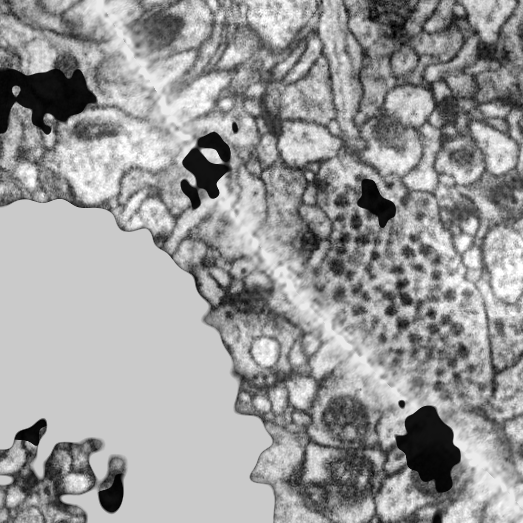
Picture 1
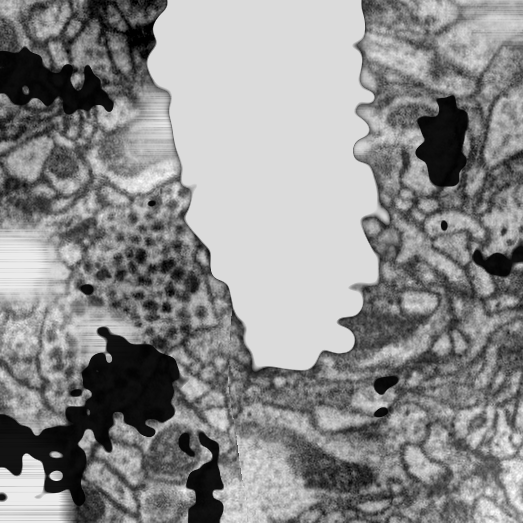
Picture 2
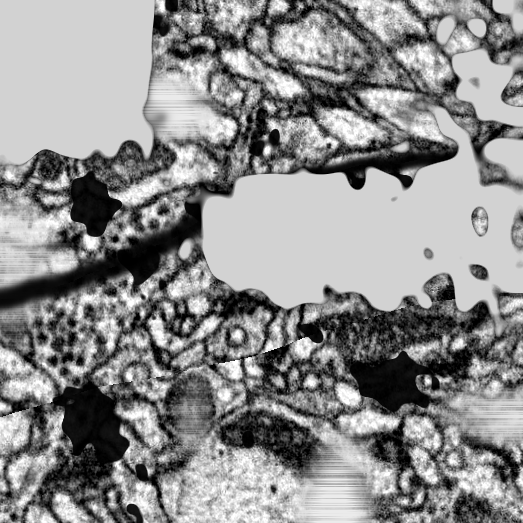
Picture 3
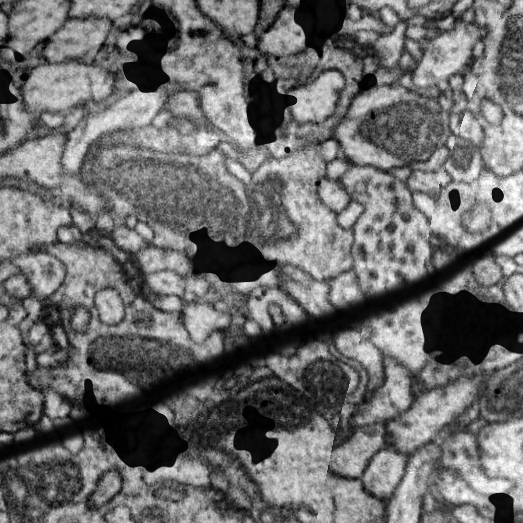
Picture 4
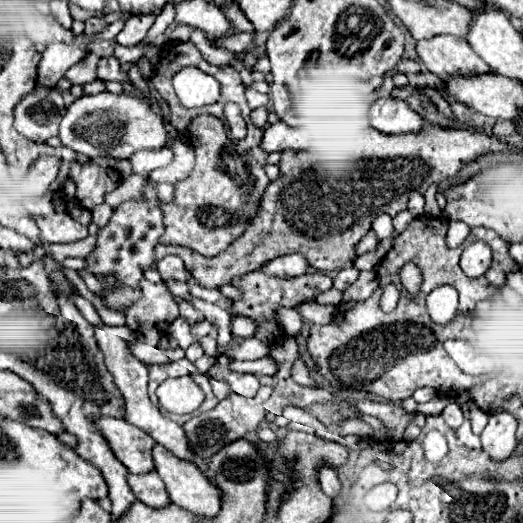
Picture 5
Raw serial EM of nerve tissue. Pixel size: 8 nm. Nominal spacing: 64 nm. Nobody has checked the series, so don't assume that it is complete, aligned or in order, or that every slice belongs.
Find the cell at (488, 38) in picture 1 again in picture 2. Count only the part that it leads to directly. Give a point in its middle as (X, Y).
(45, 22)

